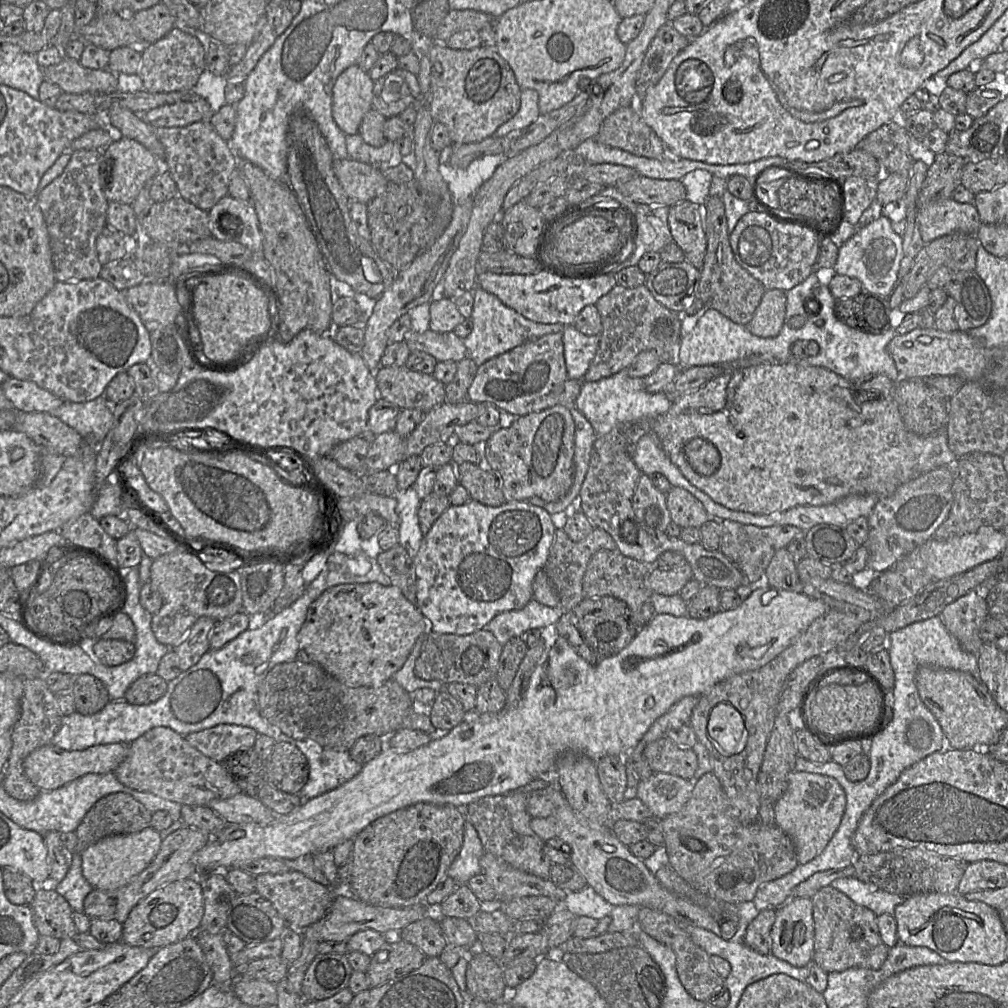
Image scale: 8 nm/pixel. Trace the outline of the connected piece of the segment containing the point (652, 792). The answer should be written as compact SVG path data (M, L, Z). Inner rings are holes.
M654 772L649 778L640 780L636 797L661 820L678 812L689 799L694 783L667 773Z

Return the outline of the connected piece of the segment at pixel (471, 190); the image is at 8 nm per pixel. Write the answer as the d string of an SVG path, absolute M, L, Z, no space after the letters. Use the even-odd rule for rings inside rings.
M492 154L483 155L466 168L454 168L441 163L439 173L446 183L455 203L471 203L484 182L489 180L496 168L506 157Z

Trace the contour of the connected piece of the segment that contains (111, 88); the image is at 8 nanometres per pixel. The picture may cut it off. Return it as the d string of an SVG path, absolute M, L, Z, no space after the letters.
M64 56L56 65L42 67L45 81L58 85L63 92L72 94L110 94L119 91L119 76L108 68L90 69L79 60Z

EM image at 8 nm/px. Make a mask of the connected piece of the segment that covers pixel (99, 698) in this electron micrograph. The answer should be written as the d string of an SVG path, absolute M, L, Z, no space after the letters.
M90 674L74 678L71 689L75 710L82 715L92 715L101 711L110 701L105 685Z

